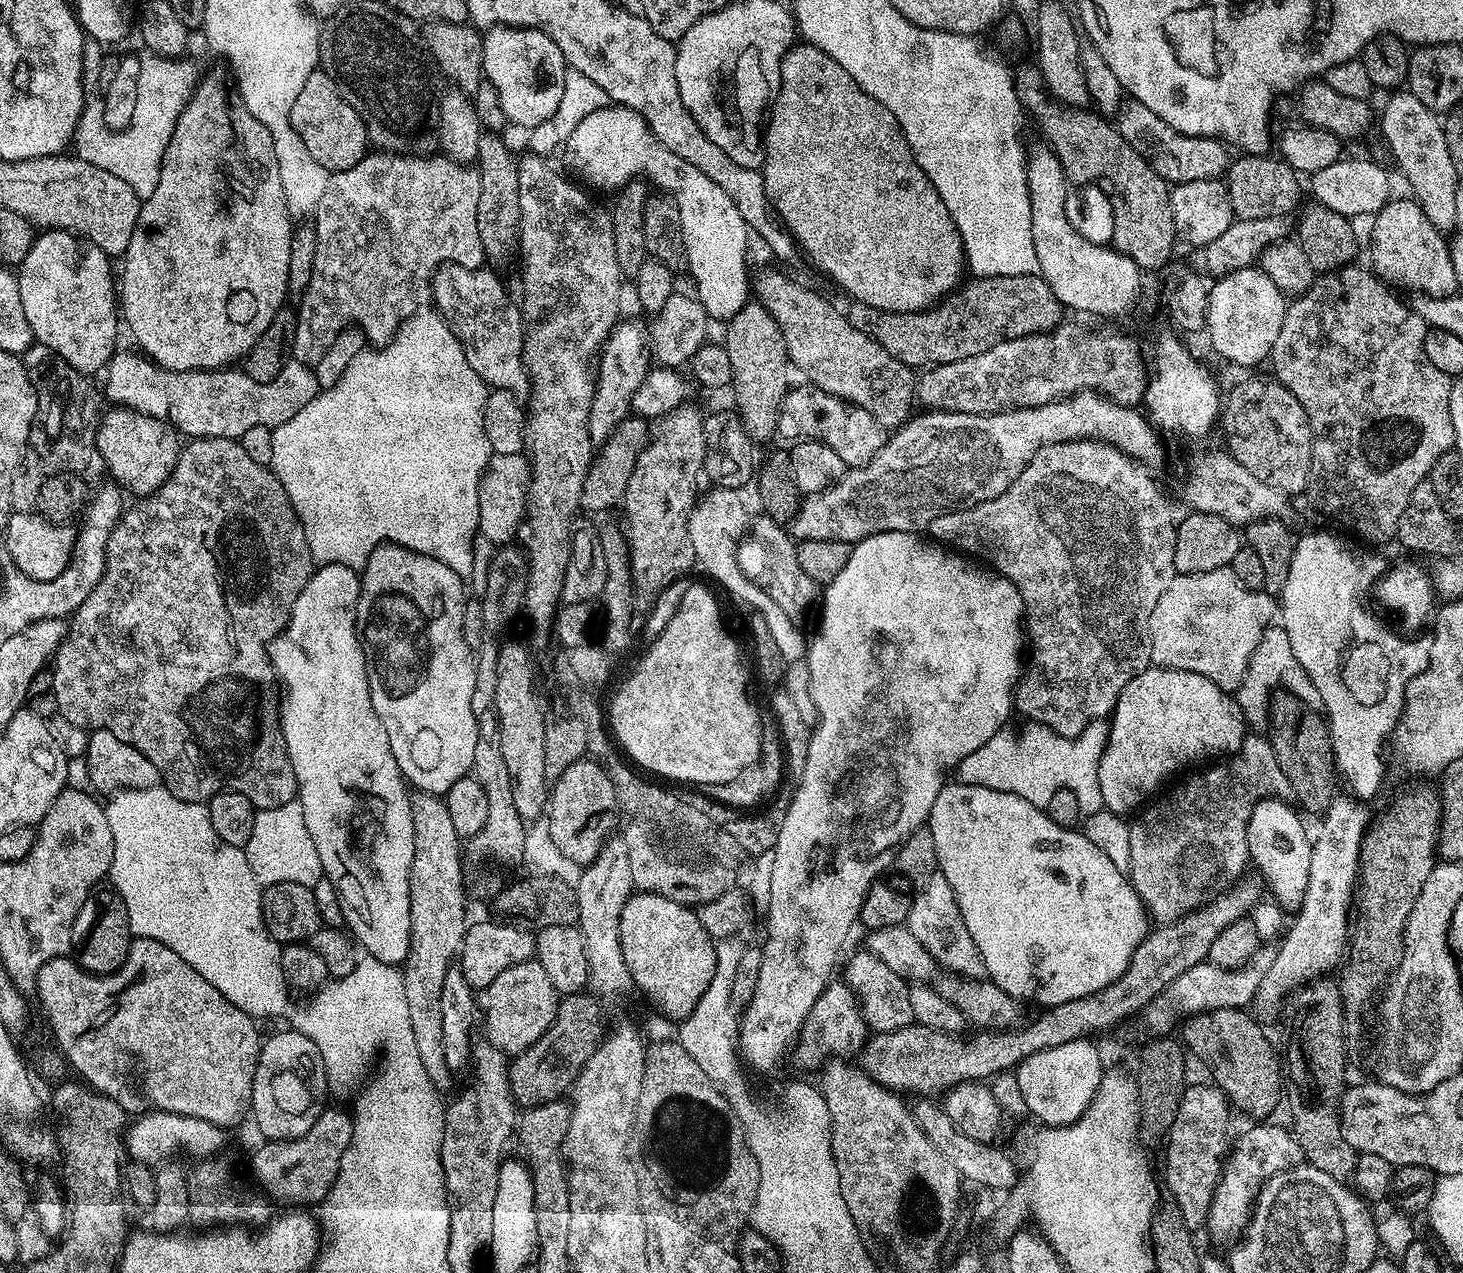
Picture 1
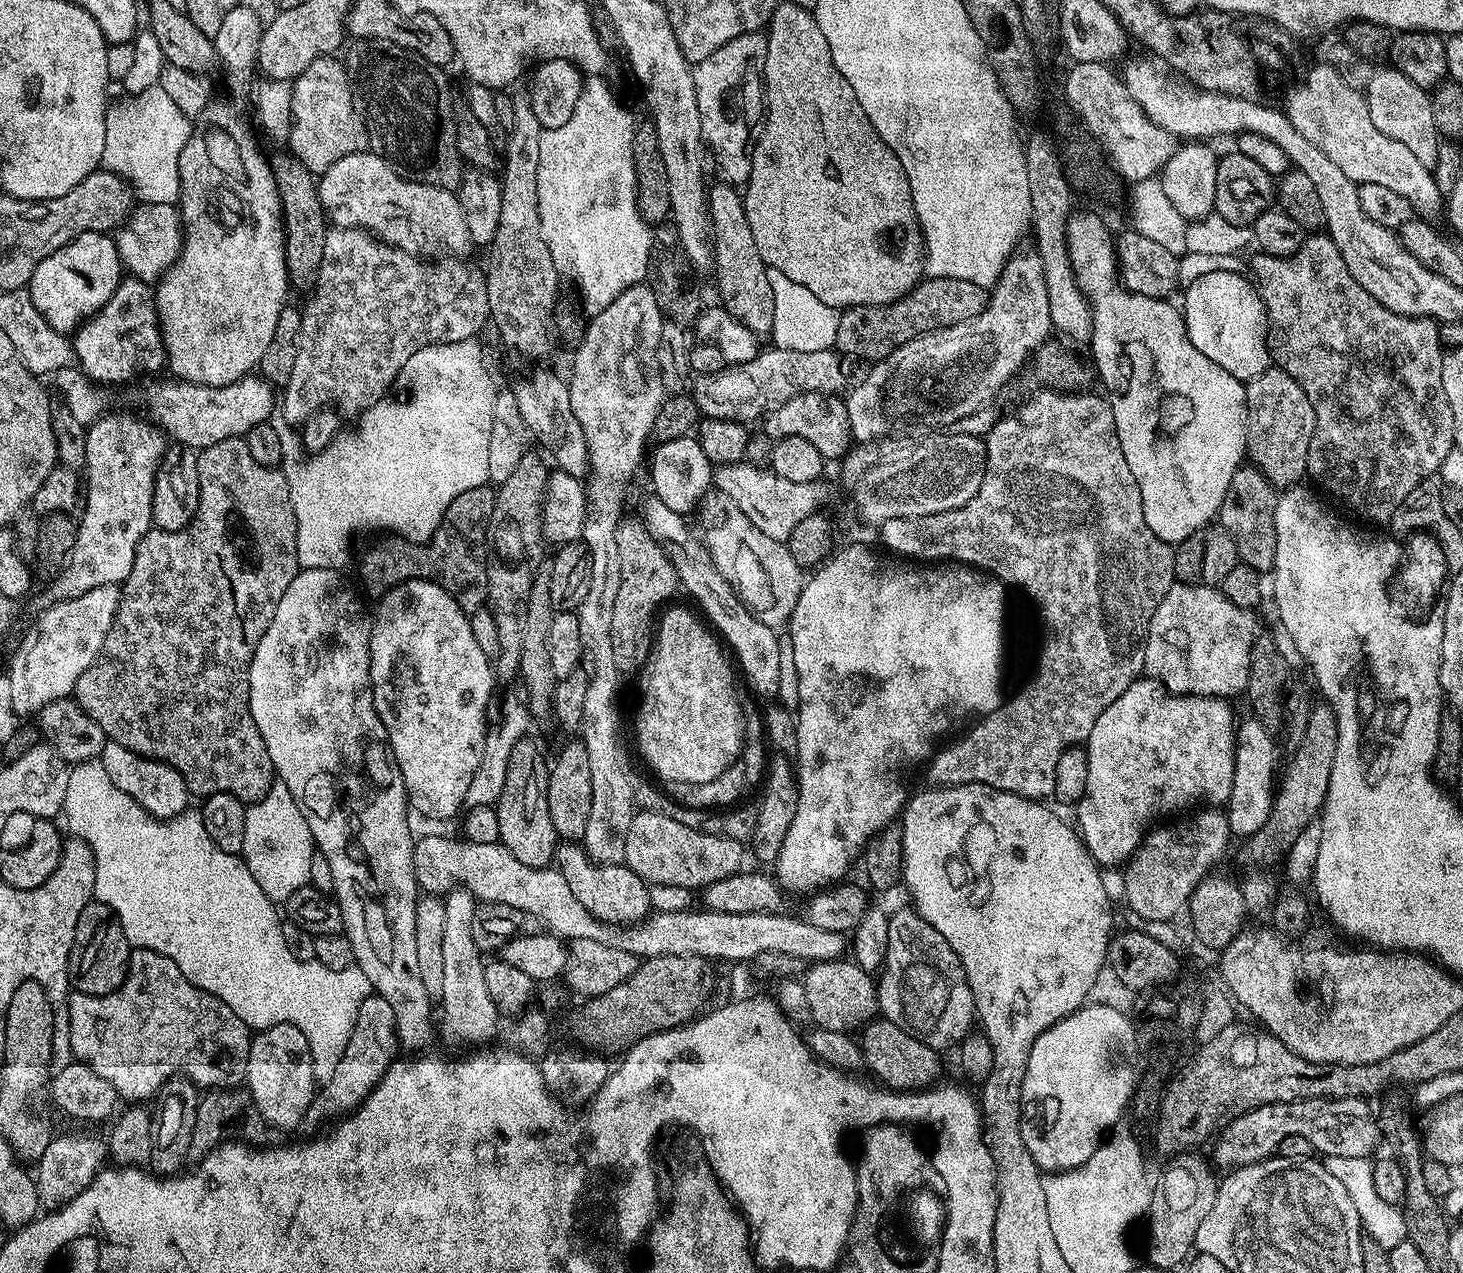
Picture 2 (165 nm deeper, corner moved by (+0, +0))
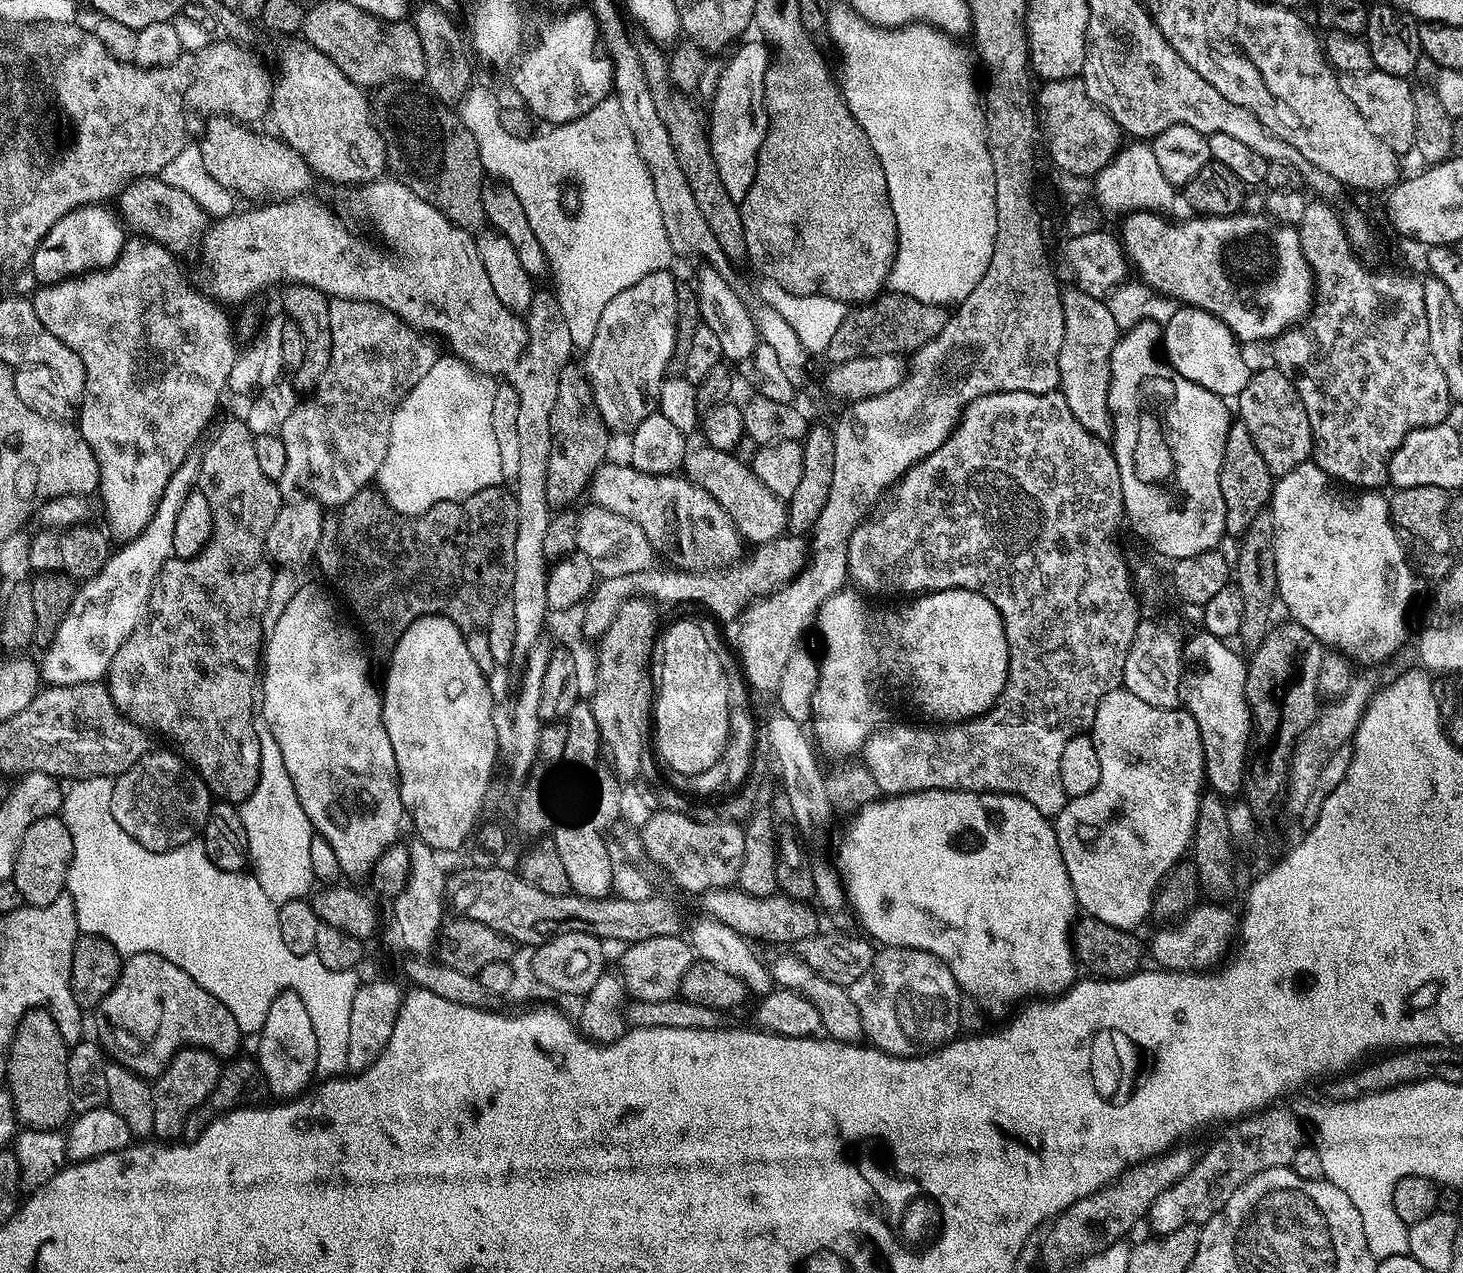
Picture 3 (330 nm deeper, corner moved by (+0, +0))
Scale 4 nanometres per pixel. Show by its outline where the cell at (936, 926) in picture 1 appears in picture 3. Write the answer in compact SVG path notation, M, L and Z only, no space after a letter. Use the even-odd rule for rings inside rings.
M881 947L875 953L869 969L847 990L850 998L854 998L854 1006L858 1006L867 1043L892 1056L927 1056L929 1052L935 1052L937 1048L957 1039L961 1031L958 1018L962 997L960 986L948 967L929 952L913 948Z

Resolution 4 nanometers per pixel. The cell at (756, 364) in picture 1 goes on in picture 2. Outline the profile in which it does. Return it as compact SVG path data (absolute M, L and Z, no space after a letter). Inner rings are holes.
M719 183L707 185L708 219L712 229L714 277L716 288L720 291L719 303L751 332L771 333L774 298L768 281L769 267L762 262L758 246L754 246L754 234L750 234L750 222L746 222L743 195L733 185Z

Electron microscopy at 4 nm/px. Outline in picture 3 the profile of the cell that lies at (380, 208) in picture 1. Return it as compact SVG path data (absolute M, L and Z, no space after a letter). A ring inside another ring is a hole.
M333 299L330 303L330 338L332 339L332 349L330 350L330 366L326 370L323 379L316 391L307 397L305 402L297 403L296 409L286 418L286 422L280 427L279 437L286 446L286 474L284 480L290 482L296 488L305 488L307 495L328 510L339 510L343 508L350 498L357 496L375 481L376 475L380 472L382 462L386 458L386 450L390 446L390 430L394 422L394 414L404 400L404 395L411 390L426 374L430 374L430 366L438 358L436 348L431 344L431 339L425 338L417 333L416 329L409 328L404 321L399 320L392 312L389 312L375 304L367 304L364 300L338 300Z

